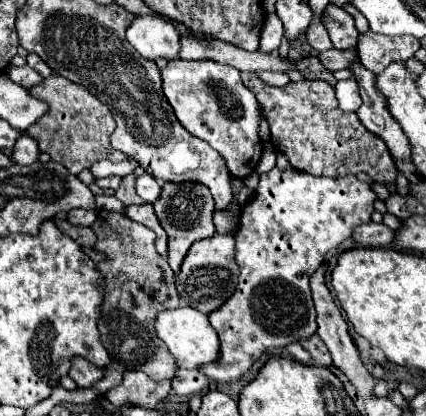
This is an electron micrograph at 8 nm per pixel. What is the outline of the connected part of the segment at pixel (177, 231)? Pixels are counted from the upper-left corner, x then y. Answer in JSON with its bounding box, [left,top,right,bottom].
[153,183,215,273]

